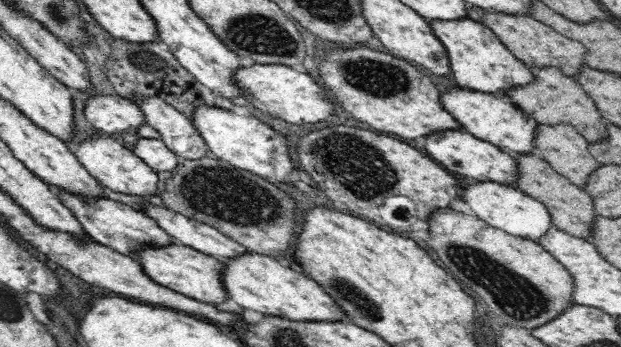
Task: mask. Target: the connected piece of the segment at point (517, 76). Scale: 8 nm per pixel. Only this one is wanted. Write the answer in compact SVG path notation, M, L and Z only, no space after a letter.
M458 18L429 20L429 25L447 49L450 69L454 73L457 85L461 88L504 97L508 90L526 85L534 79L529 66L514 57L499 37L482 22L476 22L471 18Z

